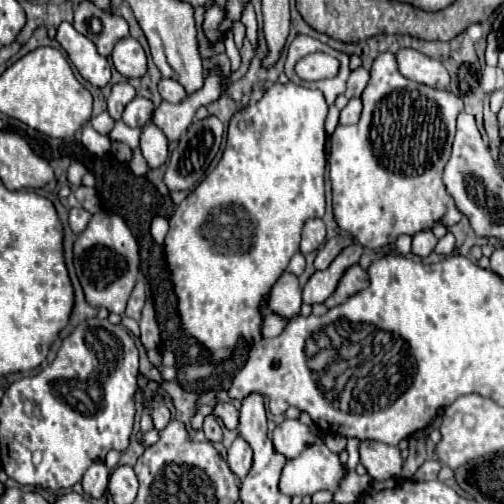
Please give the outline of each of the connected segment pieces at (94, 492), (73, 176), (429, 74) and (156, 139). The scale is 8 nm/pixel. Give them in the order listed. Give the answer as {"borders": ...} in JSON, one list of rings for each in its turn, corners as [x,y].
{"borders":[[[[94,462],[84,478],[82,478],[82,488],[84,488],[84,494],[88,494],[92,500],[98,500],[104,496],[106,488],[108,488],[108,468],[100,462]]],[[[72,162],[70,168],[68,168],[68,182],[70,182],[70,186],[74,186],[74,188],[80,186],[84,174],[86,174],[86,168],[80,162]]],[[[412,48],[398,50],[396,62],[398,62],[400,74],[414,82],[420,82],[420,84],[426,84],[432,88],[440,88],[440,90],[448,88],[448,84],[450,84],[450,76],[448,76],[446,68],[438,60],[428,58],[418,50],[412,50]]],[[[148,124],[142,128],[140,134],[140,150],[146,158],[150,168],[160,168],[168,158],[168,140],[162,134],[162,130],[154,124]]]]}

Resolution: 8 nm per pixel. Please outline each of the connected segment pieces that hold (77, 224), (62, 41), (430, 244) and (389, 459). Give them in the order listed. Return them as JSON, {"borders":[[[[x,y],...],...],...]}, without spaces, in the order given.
{"borders":[[[[72,208],[72,210],[70,210],[70,216],[68,216],[70,226],[72,226],[72,230],[74,230],[76,234],[84,232],[84,228],[86,228],[86,224],[88,224],[90,218],[92,218],[92,214],[90,214],[88,210],[84,210],[84,208]]],[[[62,22],[58,26],[56,34],[58,44],[68,52],[68,58],[80,72],[84,80],[88,80],[92,86],[106,86],[110,82],[110,62],[108,58],[100,56],[96,50],[96,44],[88,40],[84,34],[76,32],[72,24]]],[[[418,232],[414,238],[412,238],[412,254],[418,256],[418,258],[426,258],[434,246],[436,246],[436,236],[432,232]]],[[[364,440],[360,444],[360,462],[372,480],[390,480],[402,474],[404,458],[396,446]]]]}

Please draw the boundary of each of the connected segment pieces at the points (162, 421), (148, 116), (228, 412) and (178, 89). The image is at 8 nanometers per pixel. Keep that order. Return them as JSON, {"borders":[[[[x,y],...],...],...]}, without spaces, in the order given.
{"borders":[[[[160,394],[154,398],[152,406],[154,406],[154,414],[152,414],[152,418],[154,418],[154,428],[156,428],[156,430],[164,430],[166,424],[170,422],[170,410],[164,406]]],[[[136,96],[124,110],[122,122],[126,122],[130,128],[142,128],[146,122],[152,122],[154,116],[154,102],[142,96]]],[[[216,402],[214,416],[218,416],[230,430],[238,426],[238,410],[232,406],[232,402]]],[[[162,78],[160,84],[158,84],[158,90],[160,90],[160,96],[166,100],[166,102],[172,102],[172,104],[180,104],[184,98],[186,98],[186,92],[184,92],[184,86],[176,80],[166,80]]]]}

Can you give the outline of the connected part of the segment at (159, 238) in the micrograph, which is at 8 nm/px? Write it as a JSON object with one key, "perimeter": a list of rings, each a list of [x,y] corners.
{"perimeter":[[[154,218],[152,220],[152,228],[150,228],[150,232],[152,232],[152,238],[154,238],[154,242],[156,244],[164,244],[164,238],[166,238],[166,234],[168,234],[168,222],[164,220],[164,218]]]}

